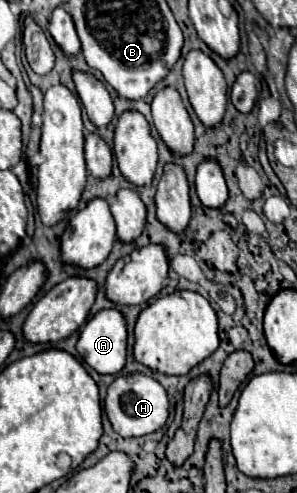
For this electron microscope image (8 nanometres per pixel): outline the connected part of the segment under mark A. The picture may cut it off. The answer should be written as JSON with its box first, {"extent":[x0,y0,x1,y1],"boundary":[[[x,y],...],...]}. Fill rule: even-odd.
{"extent":[76,309,128,375],"boundary":[[[102,309],[82,327],[76,349],[98,373],[118,375],[126,365],[126,345],[128,327],[124,313]]]}

